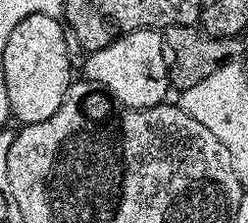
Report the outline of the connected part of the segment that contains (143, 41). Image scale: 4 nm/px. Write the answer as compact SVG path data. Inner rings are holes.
M159 30L135 31L115 39L110 45L91 52L84 63L84 76L92 85L101 83L124 109L141 111L157 107L169 98L168 56L164 54L164 36Z

